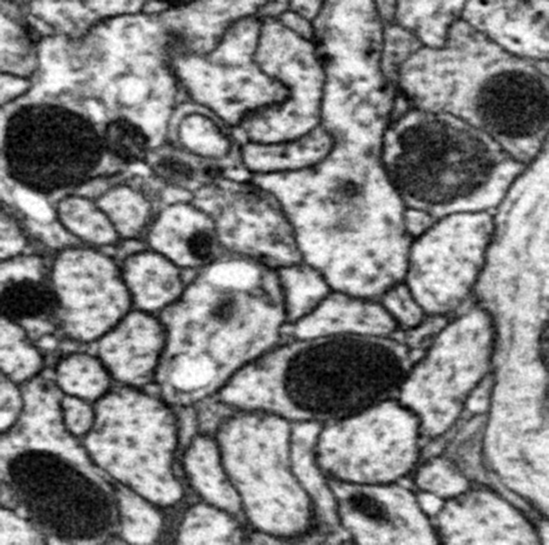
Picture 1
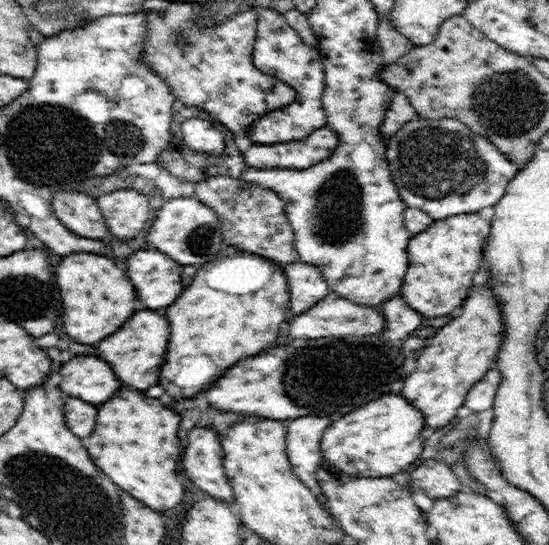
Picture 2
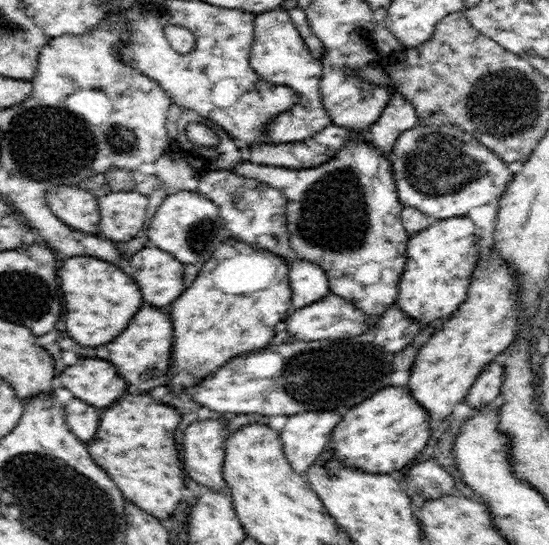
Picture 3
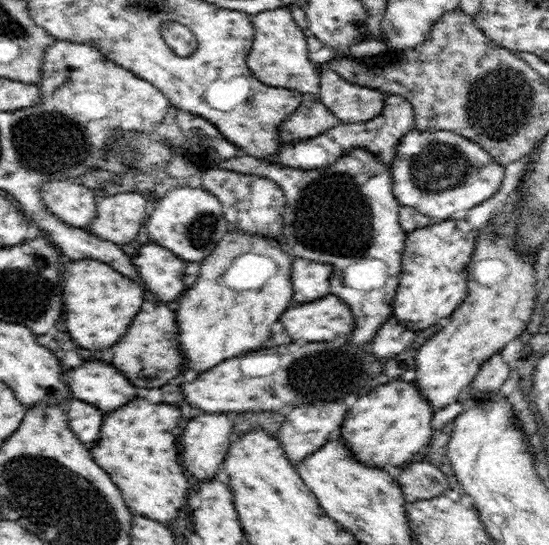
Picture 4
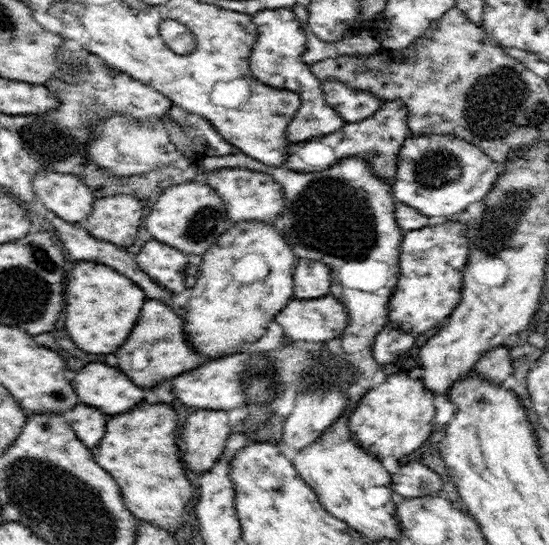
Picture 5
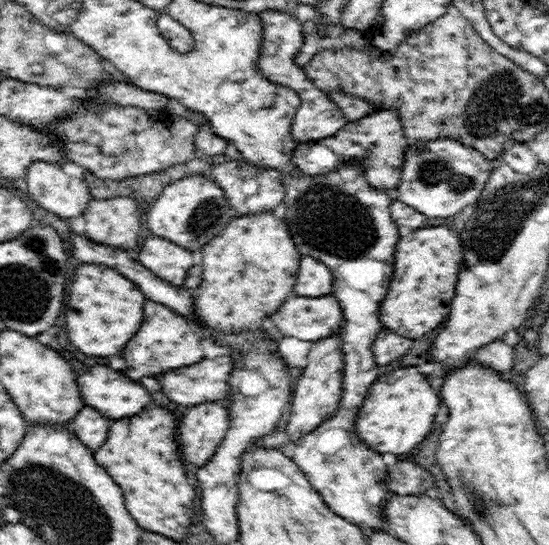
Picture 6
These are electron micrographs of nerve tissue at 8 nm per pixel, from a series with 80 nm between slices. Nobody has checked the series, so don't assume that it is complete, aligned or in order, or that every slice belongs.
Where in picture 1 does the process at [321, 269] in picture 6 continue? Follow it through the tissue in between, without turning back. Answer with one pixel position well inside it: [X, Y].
[305, 287]

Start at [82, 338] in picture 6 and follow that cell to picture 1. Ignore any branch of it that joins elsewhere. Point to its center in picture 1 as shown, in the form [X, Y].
[91, 288]

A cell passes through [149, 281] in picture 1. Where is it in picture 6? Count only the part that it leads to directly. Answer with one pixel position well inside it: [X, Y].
[172, 263]

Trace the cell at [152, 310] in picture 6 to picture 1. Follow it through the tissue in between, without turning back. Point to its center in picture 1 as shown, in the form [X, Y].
[131, 351]

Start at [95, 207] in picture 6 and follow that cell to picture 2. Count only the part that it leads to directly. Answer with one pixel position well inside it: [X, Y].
[126, 212]

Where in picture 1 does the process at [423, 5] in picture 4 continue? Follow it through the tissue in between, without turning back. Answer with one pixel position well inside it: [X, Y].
[428, 4]

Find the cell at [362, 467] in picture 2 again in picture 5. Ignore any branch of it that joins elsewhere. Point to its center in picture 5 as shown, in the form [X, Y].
[397, 419]

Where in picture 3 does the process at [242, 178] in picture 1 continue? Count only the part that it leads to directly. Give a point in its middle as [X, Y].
[224, 156]

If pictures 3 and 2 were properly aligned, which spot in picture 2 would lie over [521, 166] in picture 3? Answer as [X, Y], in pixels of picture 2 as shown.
[521, 166]

